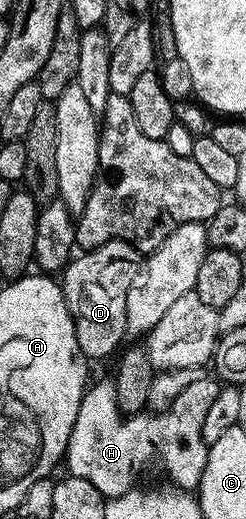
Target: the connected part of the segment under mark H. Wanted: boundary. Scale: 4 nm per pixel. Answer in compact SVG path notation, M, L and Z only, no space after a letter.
M204 375L183 388L167 411L153 416L147 413L134 414L124 420L126 423L109 429L100 426L101 421L109 417L108 407L101 405L100 399L93 395L86 397L81 401L77 422L69 436L66 470L74 477L86 479L108 499L132 490L135 467L147 464L157 452L160 461L169 470L171 481L182 490L194 490L201 481L209 454L208 446L200 443L201 428L205 425L207 411L211 411L211 403L215 403L222 388L220 380Z

